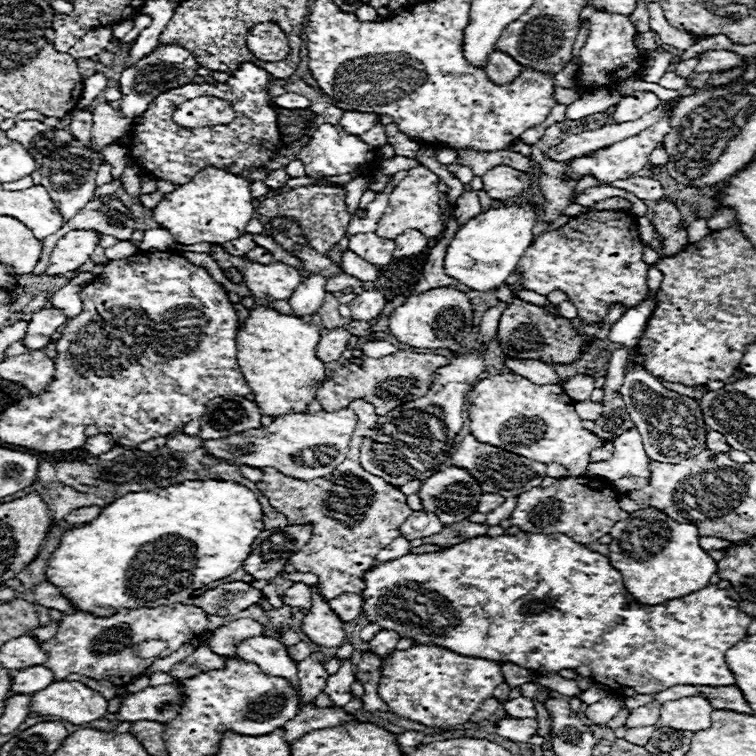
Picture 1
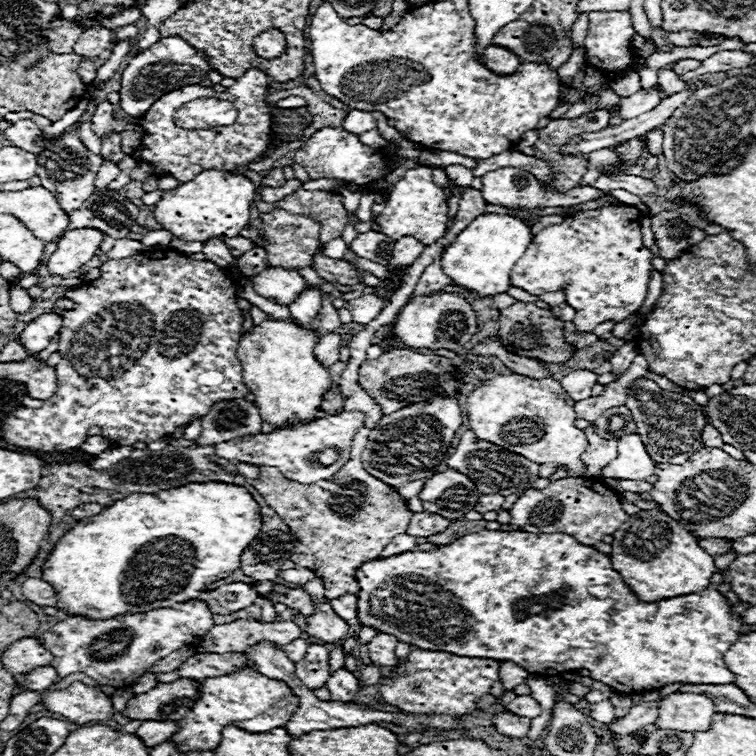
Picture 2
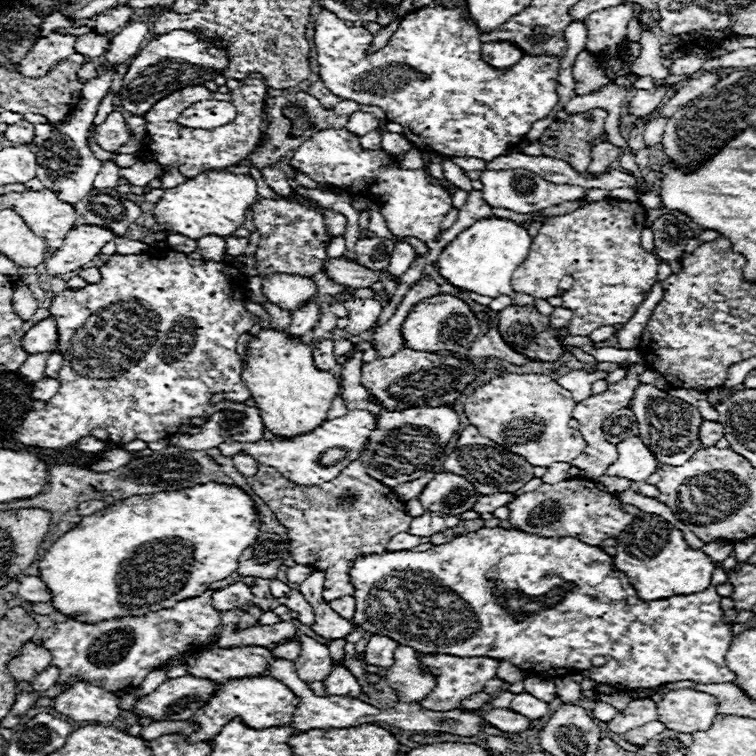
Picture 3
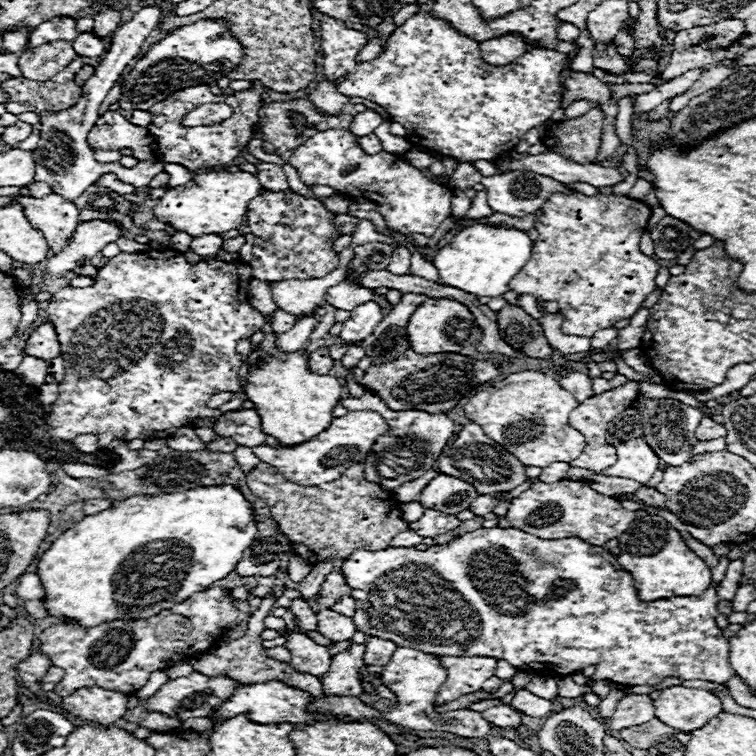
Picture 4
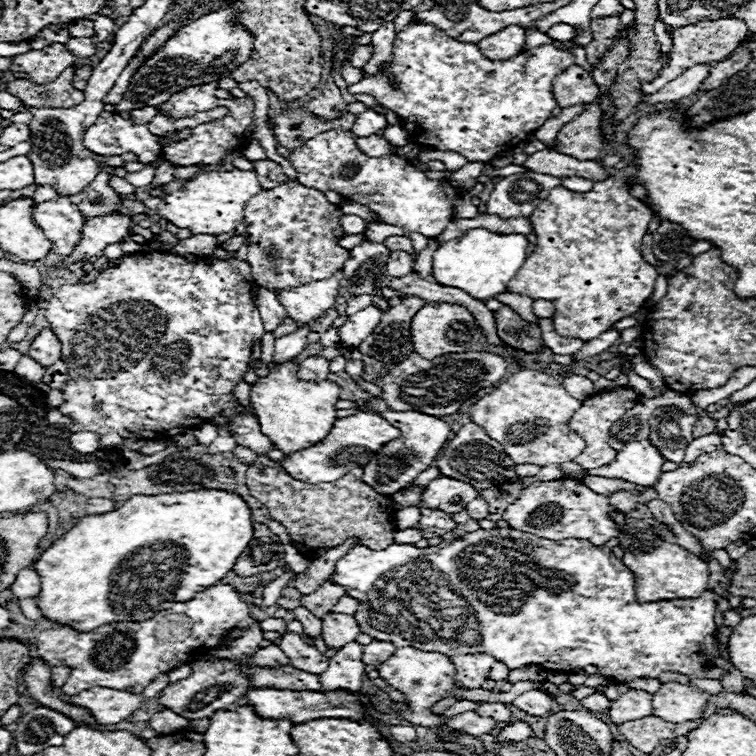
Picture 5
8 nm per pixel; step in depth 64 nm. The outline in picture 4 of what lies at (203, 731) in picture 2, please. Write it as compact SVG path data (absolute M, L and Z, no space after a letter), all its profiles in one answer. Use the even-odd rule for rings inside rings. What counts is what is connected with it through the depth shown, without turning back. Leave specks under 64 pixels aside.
M266 682L266 684L242 684L236 694L224 702L216 712L214 712L214 720L218 718L230 718L236 714L246 712L254 722L258 724L278 724L278 722L292 722L292 724L306 724L316 720L314 714L308 712L308 702L312 700L312 696L304 690L296 690L290 688L282 682Z

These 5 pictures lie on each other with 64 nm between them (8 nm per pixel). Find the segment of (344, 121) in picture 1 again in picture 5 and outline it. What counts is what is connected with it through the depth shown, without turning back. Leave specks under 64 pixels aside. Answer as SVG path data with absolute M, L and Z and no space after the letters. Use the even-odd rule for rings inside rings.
M366 110L364 114L356 116L356 122L354 122L354 126L352 126L350 132L354 132L360 138L366 138L366 136L378 134L386 126L388 126L388 120L386 120L384 114L378 114L374 110Z

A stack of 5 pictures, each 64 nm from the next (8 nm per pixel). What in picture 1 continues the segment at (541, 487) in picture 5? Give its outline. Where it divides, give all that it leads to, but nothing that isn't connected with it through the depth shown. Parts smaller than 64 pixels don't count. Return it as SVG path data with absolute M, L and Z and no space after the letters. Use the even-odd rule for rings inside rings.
M558 478L548 488L532 488L518 496L516 508L512 512L512 524L524 532L564 532L580 544L590 544L610 534L612 526L624 520L628 512L618 506L616 492L594 478Z

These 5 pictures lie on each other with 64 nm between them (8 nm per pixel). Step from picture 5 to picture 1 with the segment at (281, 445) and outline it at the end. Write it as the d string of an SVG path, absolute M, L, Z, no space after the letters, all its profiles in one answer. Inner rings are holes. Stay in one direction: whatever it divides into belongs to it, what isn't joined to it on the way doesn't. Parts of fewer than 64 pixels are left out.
M264 306L250 310L250 318L238 330L238 364L244 372L244 378L248 380L248 386L252 388L252 394L256 396L254 402L258 404L262 416L276 418L288 412L308 412L308 404L316 400L316 384L322 384L326 380L326 366L316 358L314 352L318 340L320 328L304 322L298 316L282 316Z

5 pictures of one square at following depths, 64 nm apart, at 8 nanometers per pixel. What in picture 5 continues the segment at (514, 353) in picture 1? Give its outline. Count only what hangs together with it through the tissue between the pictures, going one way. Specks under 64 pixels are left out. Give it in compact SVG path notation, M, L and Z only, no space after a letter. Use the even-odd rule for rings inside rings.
M508 306L498 308L494 316L496 316L498 336L506 346L526 350L526 352L538 352L538 348L542 346L540 328L530 326Z

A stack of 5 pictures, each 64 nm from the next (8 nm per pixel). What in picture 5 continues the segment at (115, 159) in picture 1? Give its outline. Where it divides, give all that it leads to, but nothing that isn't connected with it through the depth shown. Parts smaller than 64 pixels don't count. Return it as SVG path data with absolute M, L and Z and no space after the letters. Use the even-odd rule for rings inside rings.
M102 112L86 131L83 144L98 156L122 156L126 152L138 154L140 162L154 162L162 148L158 136L148 132L144 124L122 118L120 114Z

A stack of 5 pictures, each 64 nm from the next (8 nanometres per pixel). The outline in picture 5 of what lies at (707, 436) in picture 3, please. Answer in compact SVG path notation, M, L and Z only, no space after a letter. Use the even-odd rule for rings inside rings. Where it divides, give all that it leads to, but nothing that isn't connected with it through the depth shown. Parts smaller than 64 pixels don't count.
M704 416L704 418L700 418L700 420L696 422L696 428L694 428L694 438L700 438L700 436L712 434L712 432L716 432L716 422L714 422L712 418Z

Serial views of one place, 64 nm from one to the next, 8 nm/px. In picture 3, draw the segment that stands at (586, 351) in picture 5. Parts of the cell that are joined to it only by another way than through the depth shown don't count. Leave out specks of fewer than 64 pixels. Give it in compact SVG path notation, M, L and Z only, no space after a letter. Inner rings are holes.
M602 326L602 328L594 330L594 332L590 334L590 338L592 338L592 342L594 342L594 344L598 344L598 342L608 340L608 338L610 338L610 336L614 336L614 334L616 334L616 328L614 328L614 326Z

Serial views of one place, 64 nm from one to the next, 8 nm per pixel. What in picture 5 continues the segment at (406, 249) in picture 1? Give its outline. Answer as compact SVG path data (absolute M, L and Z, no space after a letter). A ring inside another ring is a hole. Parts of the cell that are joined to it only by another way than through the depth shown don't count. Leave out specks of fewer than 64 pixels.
M404 250L392 252L386 264L386 276L408 276L412 274L412 256Z

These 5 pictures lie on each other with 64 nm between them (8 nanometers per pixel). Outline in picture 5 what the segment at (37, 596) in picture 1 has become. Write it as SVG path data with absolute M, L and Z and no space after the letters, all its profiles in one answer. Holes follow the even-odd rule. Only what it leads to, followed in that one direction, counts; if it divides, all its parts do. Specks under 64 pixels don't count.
M24 568L16 576L10 590L16 598L36 598L40 592L40 576L32 568Z

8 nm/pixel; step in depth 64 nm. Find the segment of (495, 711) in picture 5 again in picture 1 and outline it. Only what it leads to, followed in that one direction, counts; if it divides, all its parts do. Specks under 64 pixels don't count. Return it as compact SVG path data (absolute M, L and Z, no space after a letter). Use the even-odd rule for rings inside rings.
M506 716L496 722L496 732L512 742L528 742L536 730L538 730L536 720L512 720Z

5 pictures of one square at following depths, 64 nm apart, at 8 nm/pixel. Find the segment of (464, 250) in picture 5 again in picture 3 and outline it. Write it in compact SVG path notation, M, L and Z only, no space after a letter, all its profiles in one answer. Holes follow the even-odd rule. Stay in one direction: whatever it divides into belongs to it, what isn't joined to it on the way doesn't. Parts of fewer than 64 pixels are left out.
M484 218L460 232L438 256L436 268L456 288L496 298L500 294L512 294L512 272L526 260L532 238L526 228L506 218Z

